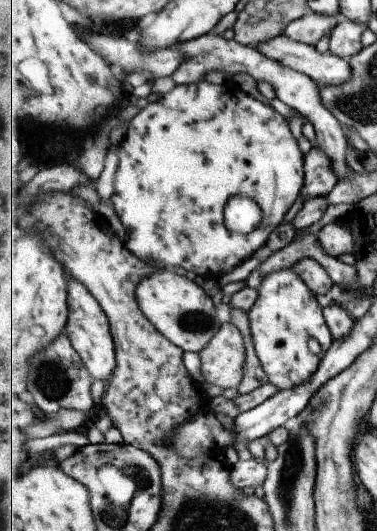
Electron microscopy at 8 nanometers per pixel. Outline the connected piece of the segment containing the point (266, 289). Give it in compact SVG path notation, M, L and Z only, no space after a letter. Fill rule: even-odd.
M285 269L266 276L257 289L259 298L250 310L250 325L257 356L272 385L279 391L288 391L308 383L320 367L322 354L332 347L335 337L308 284L293 269ZM315 338L322 354L313 354L309 340Z

